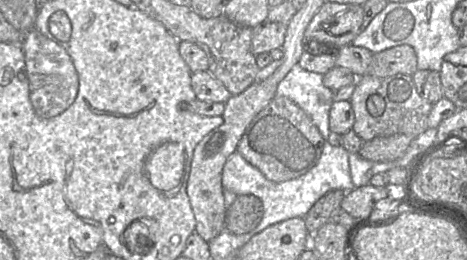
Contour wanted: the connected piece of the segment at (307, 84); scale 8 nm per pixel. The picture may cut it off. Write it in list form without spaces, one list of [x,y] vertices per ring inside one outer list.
[[[298,63],[278,83],[276,90],[276,96],[292,100],[311,118],[325,141],[330,134],[329,112],[334,93],[323,84],[323,75],[307,71]]]

